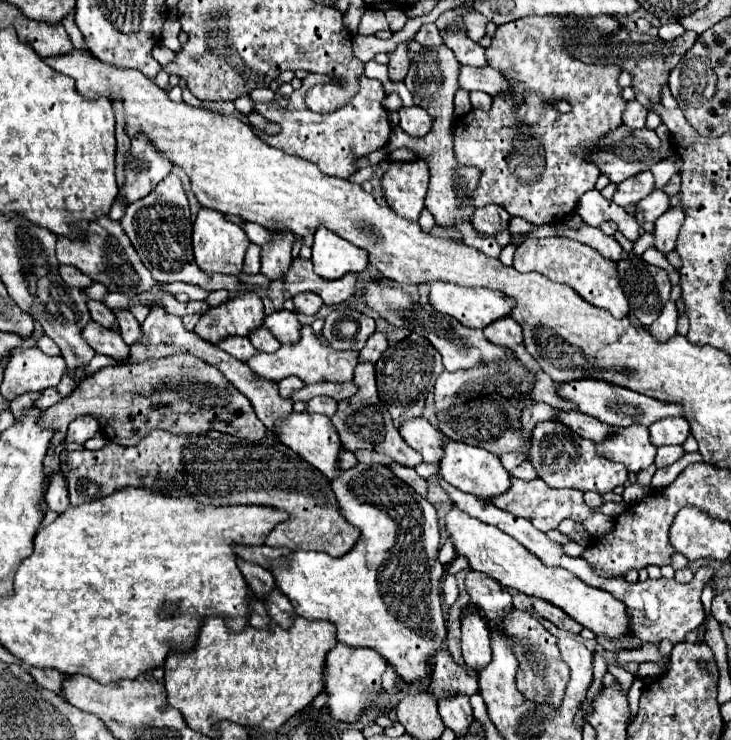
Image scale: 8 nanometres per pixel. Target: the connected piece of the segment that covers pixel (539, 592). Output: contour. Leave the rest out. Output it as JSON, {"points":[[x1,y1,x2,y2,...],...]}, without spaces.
{"points":[[452,506,446,514,446,528,454,540,456,554,468,556,472,570,484,572,490,578,498,580,502,586,514,588,526,596,534,596,550,604,556,604,570,618,580,622,584,628,592,630,596,636,606,636,608,640,622,640,624,636,628,636,630,616,624,604,620,600,614,600,612,594,584,584,578,576,574,576,572,572,564,568,552,568,552,566,542,564,524,546,520,546,520,542,516,542,512,536,468,516,466,512,460,512,456,506]]}

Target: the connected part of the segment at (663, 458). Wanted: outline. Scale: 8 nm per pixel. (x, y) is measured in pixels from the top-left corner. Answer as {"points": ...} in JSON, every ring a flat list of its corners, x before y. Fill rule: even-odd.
{"points":[[660,446,654,464,656,464,658,468,670,466,670,464,674,464,676,460,680,460,682,456,684,456,684,448,682,448,682,446]]}

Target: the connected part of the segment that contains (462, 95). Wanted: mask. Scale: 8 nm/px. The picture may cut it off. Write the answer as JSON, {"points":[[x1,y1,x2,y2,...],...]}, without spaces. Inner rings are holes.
{"points":[[460,90,458,94,456,94,456,116,464,116,464,114,468,114,472,108,470,108,470,100,468,100,468,92,464,92,464,90]]}

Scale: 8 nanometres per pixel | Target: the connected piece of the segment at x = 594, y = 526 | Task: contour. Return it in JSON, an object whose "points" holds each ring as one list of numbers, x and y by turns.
{"points":[[512,478,510,490,504,496,492,498,492,504,500,510,506,510,506,512,518,516,518,518,530,520,534,527,544,533,556,529,564,518,580,522,592,536,604,536,604,532,608,532,608,528,612,528,612,518,602,512,590,510,586,506,580,490,570,490,570,488,568,490,554,490,554,488,548,488,548,484,544,484,540,478,534,478,528,482]]}

